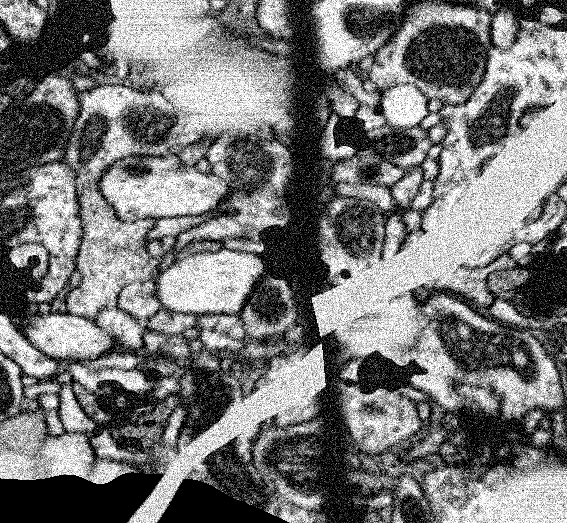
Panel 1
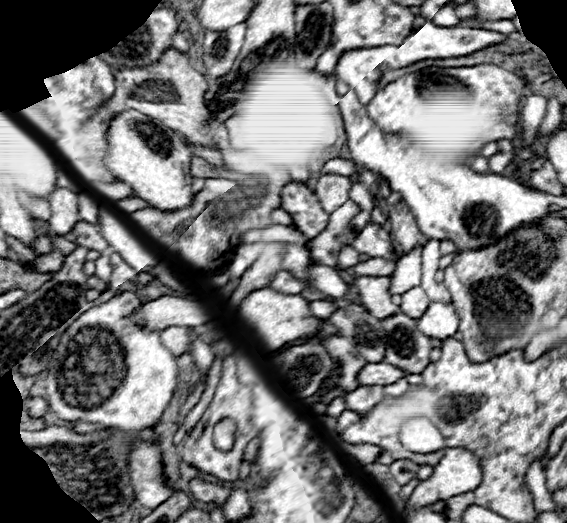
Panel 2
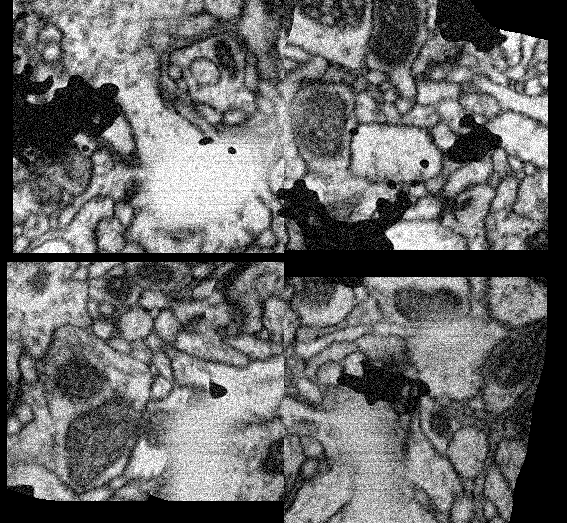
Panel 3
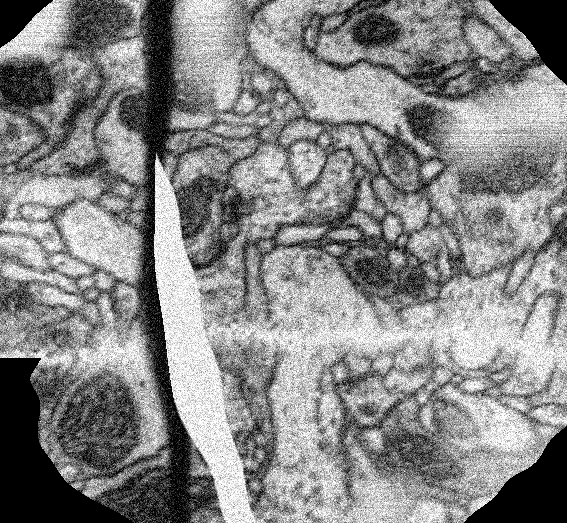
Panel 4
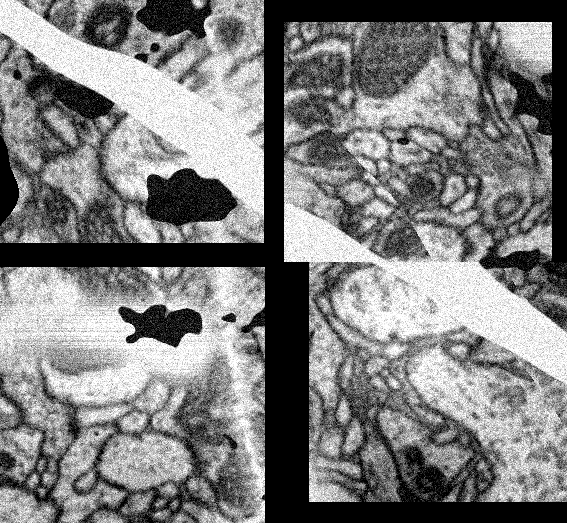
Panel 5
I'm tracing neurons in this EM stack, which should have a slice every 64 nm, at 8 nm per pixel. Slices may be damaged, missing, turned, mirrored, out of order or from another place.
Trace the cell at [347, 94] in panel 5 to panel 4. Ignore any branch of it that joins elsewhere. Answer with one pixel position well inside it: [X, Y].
[429, 170]

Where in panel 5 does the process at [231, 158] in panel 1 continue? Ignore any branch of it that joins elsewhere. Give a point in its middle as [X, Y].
[221, 408]

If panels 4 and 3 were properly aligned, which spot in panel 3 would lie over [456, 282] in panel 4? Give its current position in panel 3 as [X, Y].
[80, 312]

